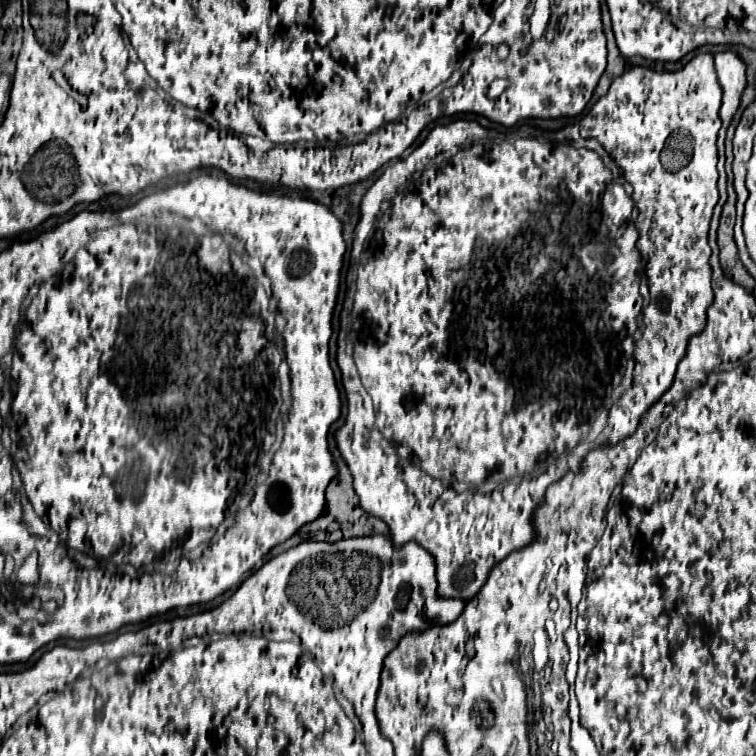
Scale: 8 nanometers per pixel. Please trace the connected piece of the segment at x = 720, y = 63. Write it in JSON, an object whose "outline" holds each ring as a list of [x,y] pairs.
{"outline":[[[722,51],[714,55],[714,67],[718,75],[718,83],[724,91],[722,105],[720,105],[720,119],[722,129],[718,133],[718,145],[724,145],[726,127],[740,105],[740,95],[746,87],[746,65],[734,51]]]}

